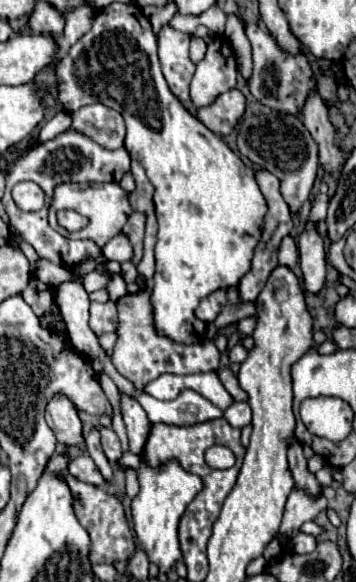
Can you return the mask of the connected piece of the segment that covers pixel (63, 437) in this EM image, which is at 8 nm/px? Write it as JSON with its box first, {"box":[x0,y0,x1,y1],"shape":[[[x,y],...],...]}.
{"box":[46,394,84,448],"shape":[[[56,394],[46,406],[46,422],[56,434],[56,440],[66,446],[84,448],[82,438],[82,422],[78,418],[78,410],[64,394]]]}

